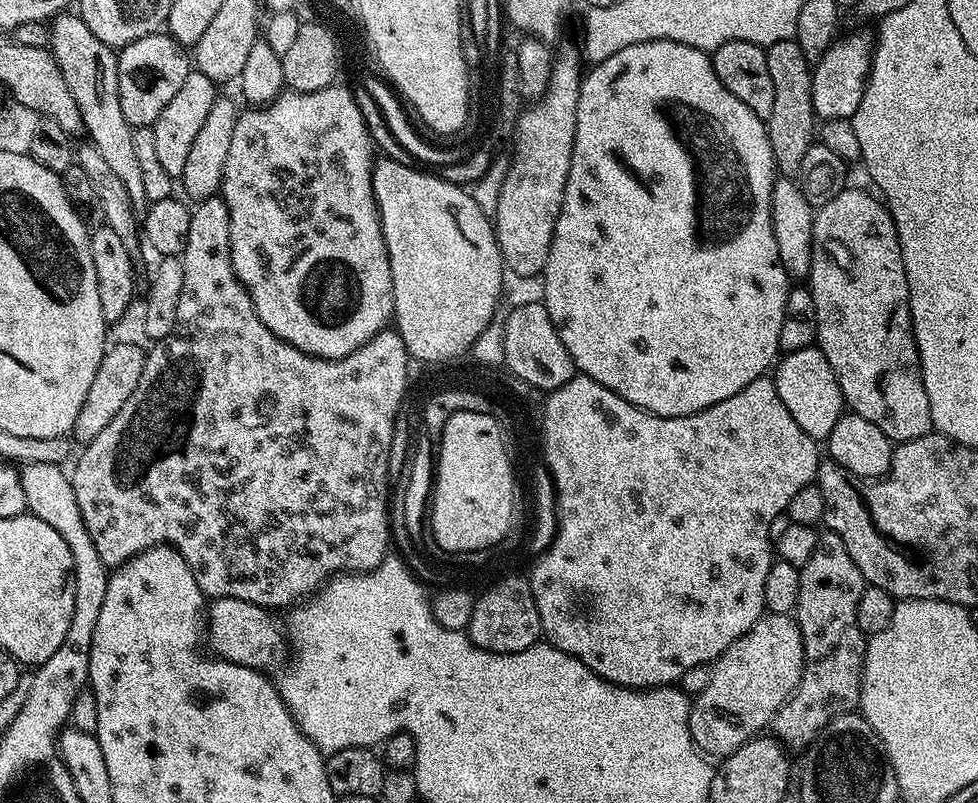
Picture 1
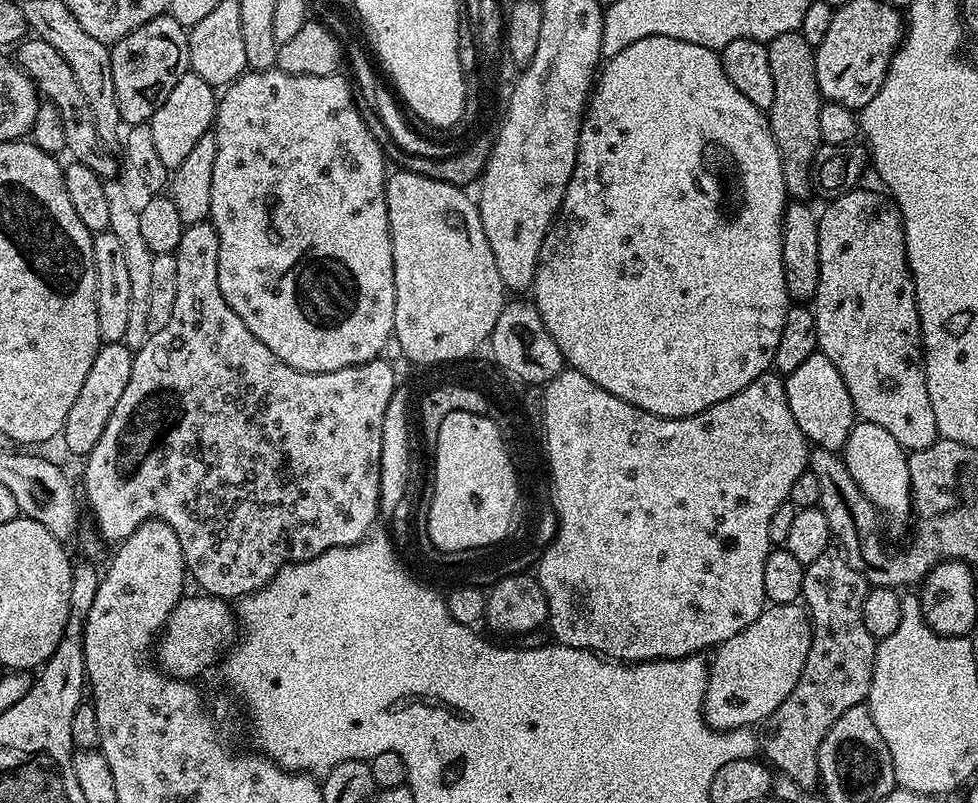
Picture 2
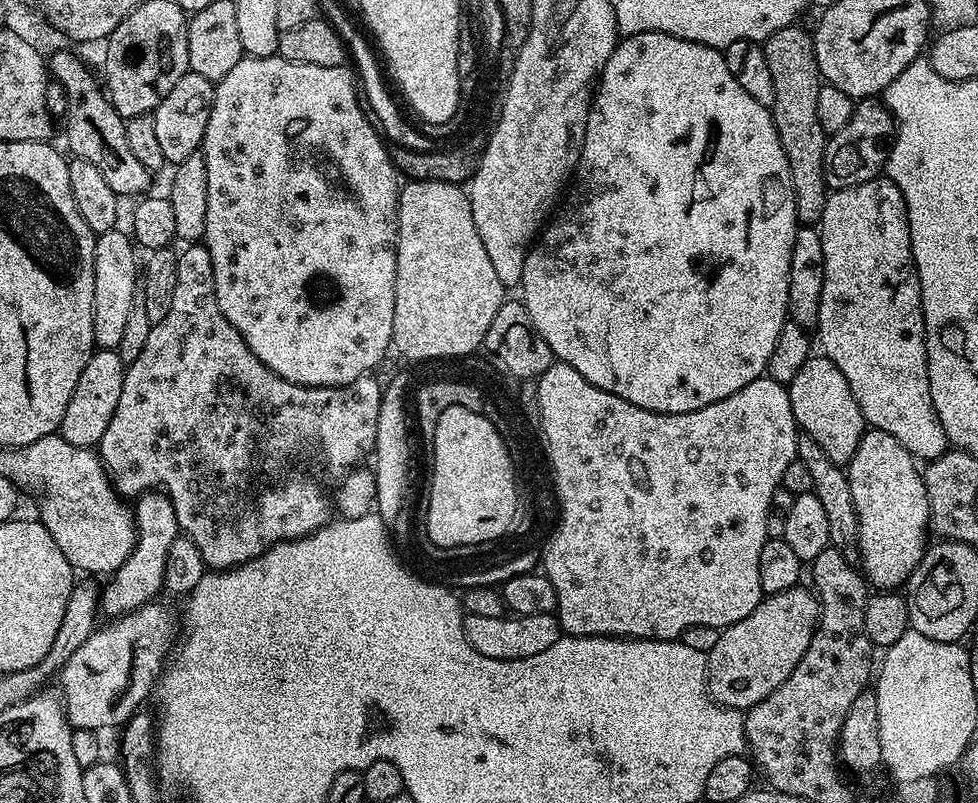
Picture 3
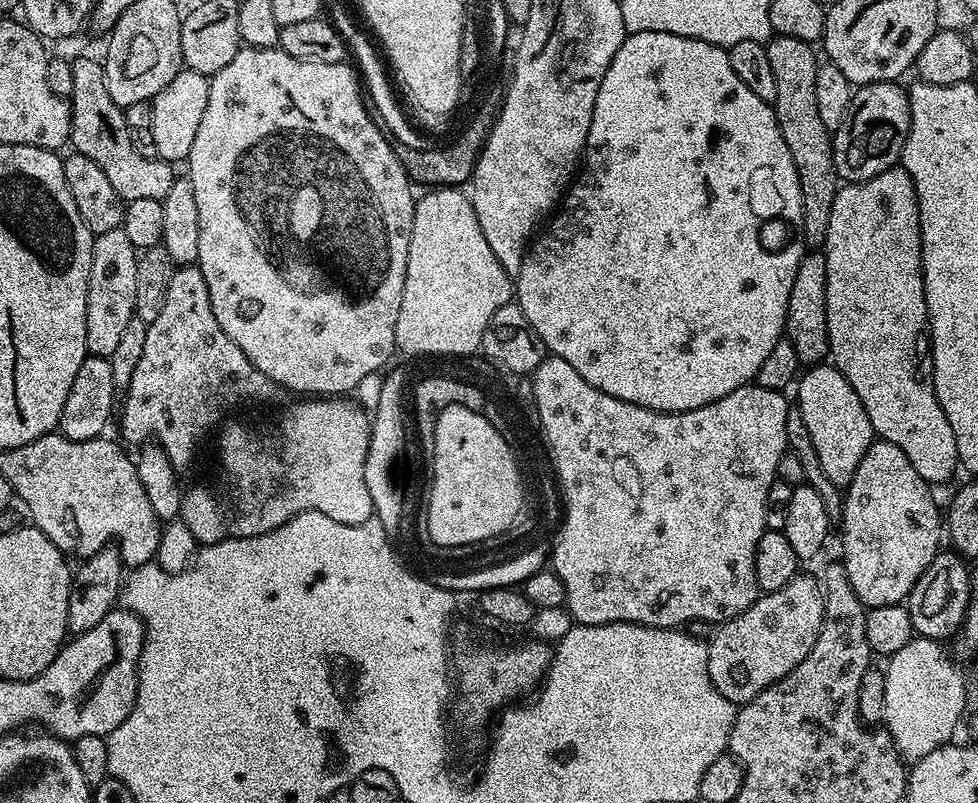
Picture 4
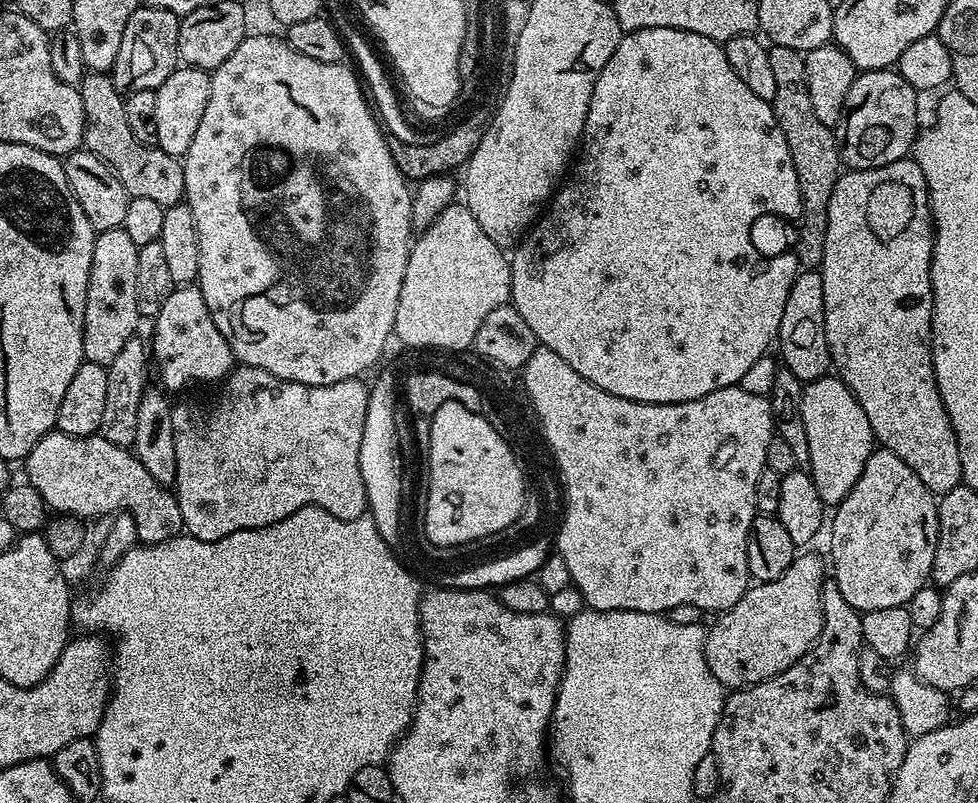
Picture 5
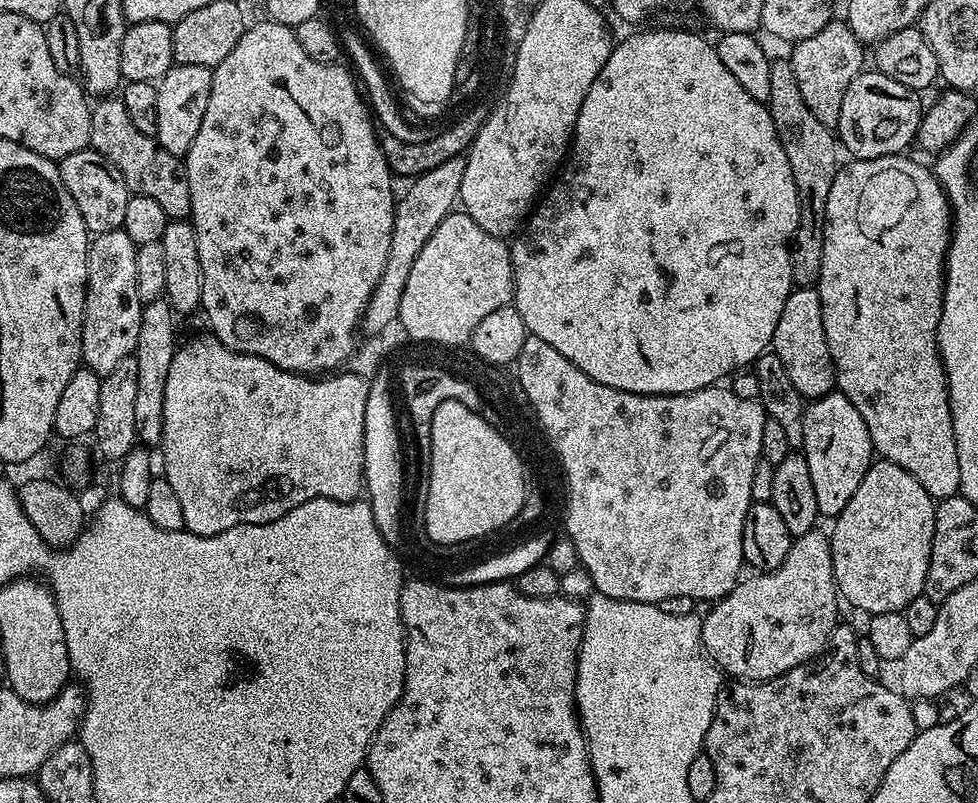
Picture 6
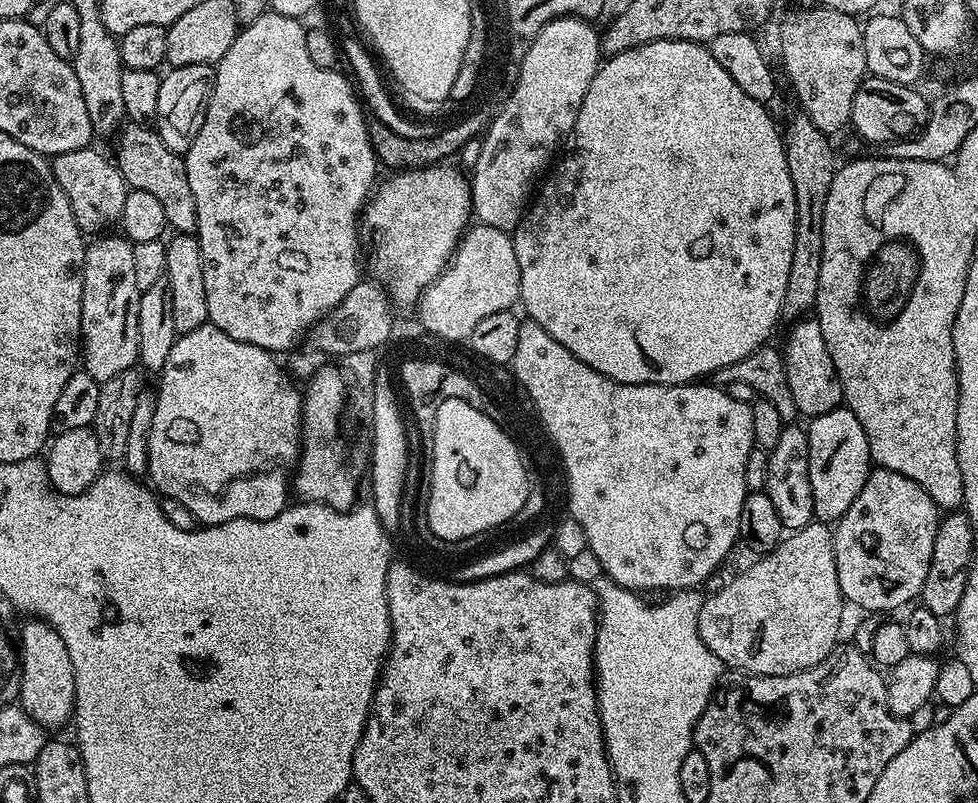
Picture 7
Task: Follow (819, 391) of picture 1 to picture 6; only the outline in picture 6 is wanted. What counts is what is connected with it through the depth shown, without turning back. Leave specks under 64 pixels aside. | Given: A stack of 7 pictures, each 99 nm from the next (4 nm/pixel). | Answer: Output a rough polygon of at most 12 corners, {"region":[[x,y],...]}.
{"region":[[838,390],[805,407],[802,455],[820,516],[834,518],[874,463]]}

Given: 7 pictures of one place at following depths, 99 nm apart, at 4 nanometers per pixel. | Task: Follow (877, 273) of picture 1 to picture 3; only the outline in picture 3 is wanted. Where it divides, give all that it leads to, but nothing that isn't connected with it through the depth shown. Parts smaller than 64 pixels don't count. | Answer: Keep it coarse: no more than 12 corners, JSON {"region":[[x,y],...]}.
{"region":[[902,190],[822,210],[818,344],[864,415],[931,462],[922,294]]}

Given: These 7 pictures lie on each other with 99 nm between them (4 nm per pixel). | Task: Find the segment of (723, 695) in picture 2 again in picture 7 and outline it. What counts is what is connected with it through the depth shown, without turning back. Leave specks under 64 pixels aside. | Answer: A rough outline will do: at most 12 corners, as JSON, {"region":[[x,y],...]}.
{"region":[[832,534],[785,535],[698,614],[729,669],[785,676],[836,649]]}

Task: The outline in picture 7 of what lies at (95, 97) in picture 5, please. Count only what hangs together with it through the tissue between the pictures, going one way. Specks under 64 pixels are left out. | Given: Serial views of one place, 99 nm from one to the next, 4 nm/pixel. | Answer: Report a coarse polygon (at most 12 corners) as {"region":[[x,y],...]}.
{"region":[[125,123],[114,163],[129,189],[162,205],[173,233],[195,233],[183,155]]}

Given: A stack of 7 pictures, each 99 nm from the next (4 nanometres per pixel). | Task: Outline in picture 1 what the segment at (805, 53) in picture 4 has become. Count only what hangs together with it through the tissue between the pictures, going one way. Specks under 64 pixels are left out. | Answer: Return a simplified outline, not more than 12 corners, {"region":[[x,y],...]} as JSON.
{"region":[[793,38],[767,45],[777,173],[800,174],[818,128],[813,65]]}

